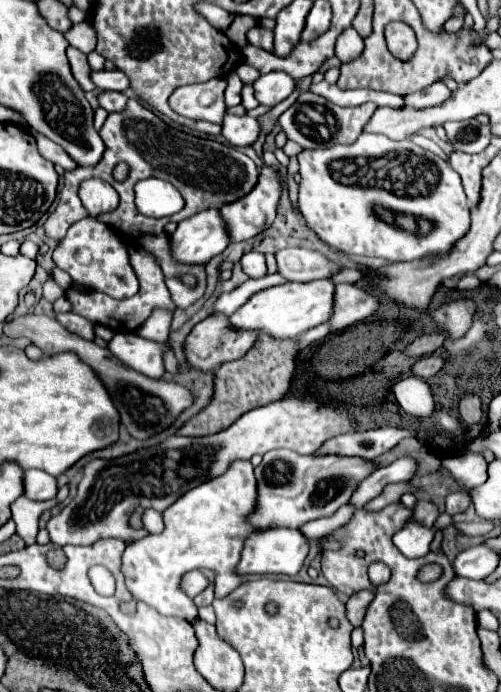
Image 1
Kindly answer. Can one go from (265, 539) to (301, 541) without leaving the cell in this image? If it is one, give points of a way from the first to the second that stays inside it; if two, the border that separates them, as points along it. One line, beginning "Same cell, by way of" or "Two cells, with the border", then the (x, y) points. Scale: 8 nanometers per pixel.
Same cell, by way of (283, 539)

